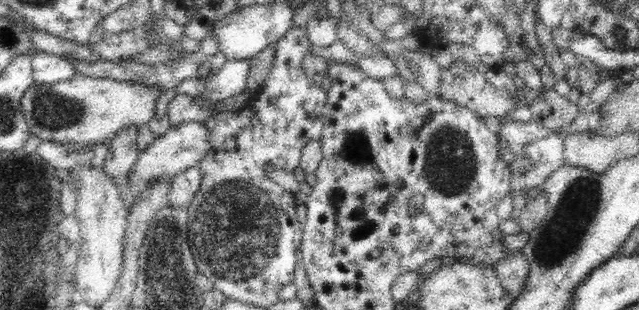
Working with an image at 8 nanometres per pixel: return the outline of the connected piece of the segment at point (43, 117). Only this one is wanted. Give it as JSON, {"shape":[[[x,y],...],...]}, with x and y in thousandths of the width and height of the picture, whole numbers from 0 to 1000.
{"shape":[[[121,235],[106,261],[69,274],[52,268],[31,316],[30,355],[49,429],[63,448],[147,474],[147,465],[169,468],[194,406],[218,416],[230,400],[241,371],[247,306],[255,290],[218,261],[182,261]]]}

